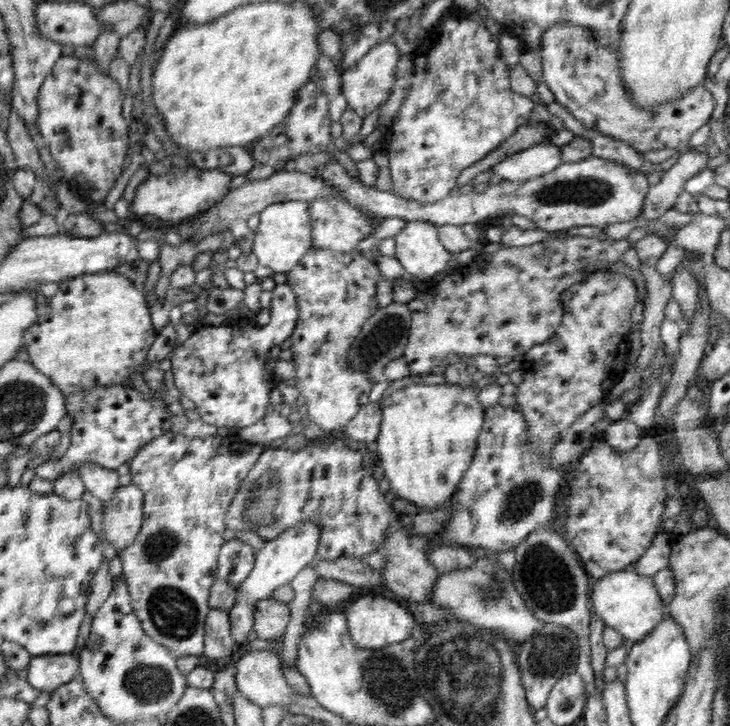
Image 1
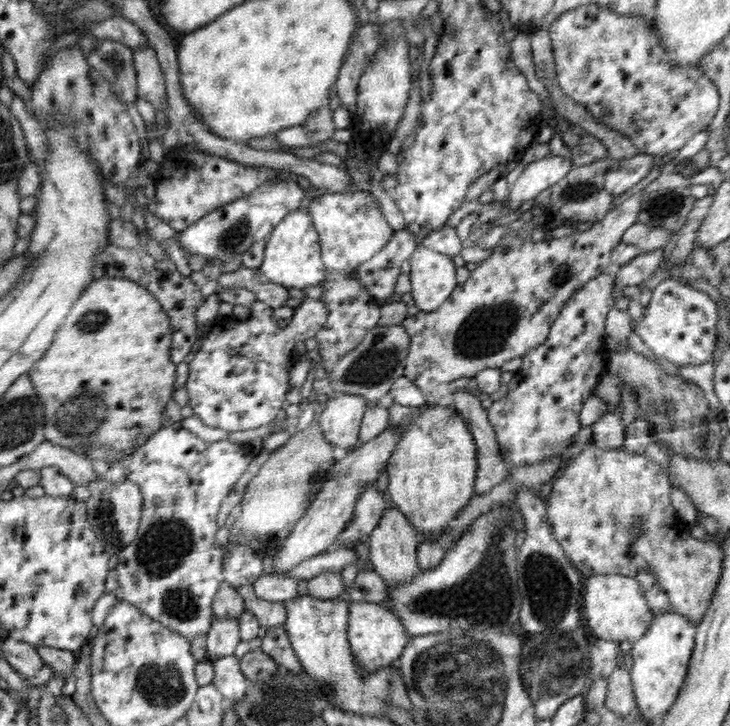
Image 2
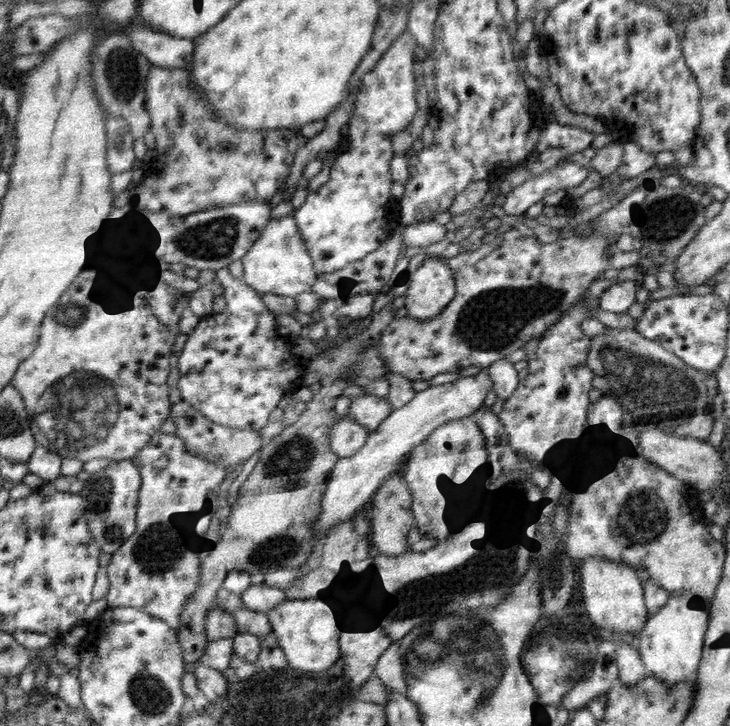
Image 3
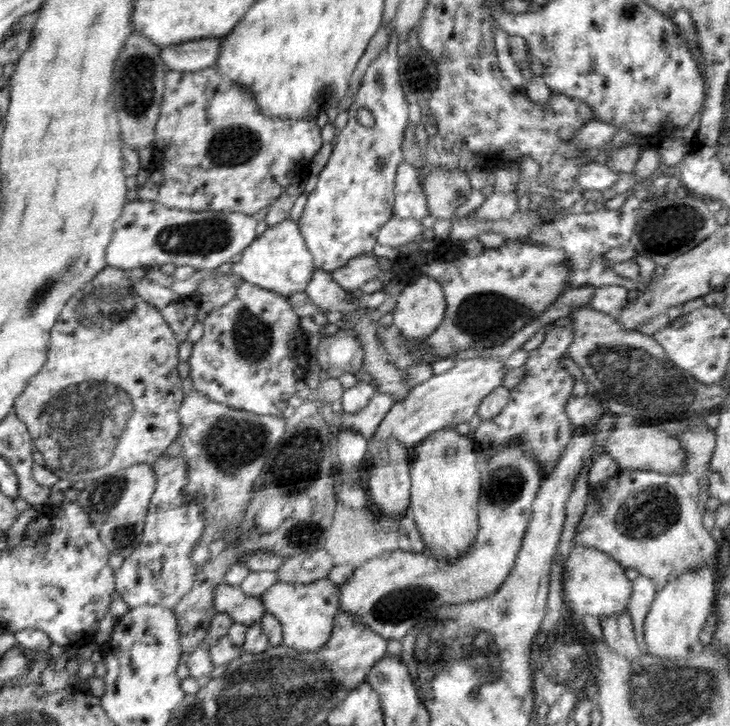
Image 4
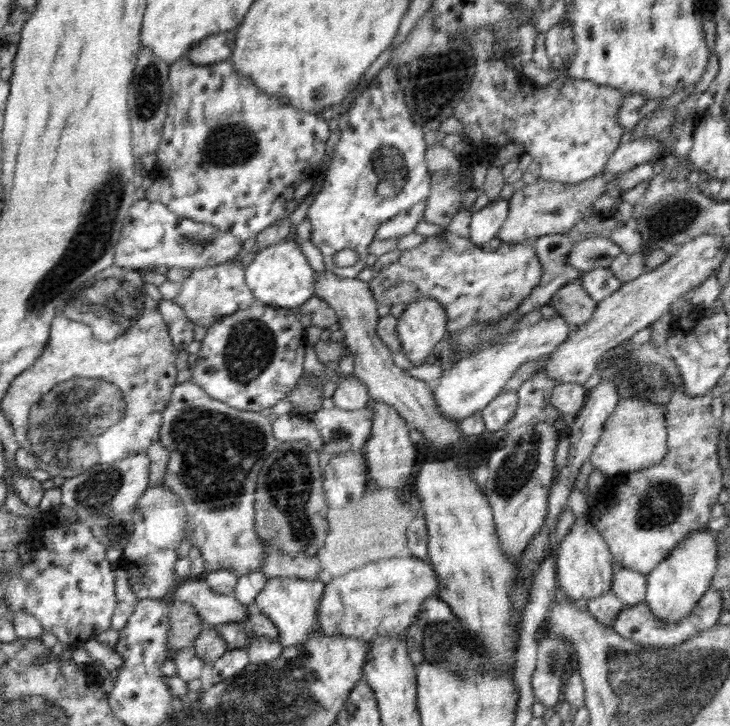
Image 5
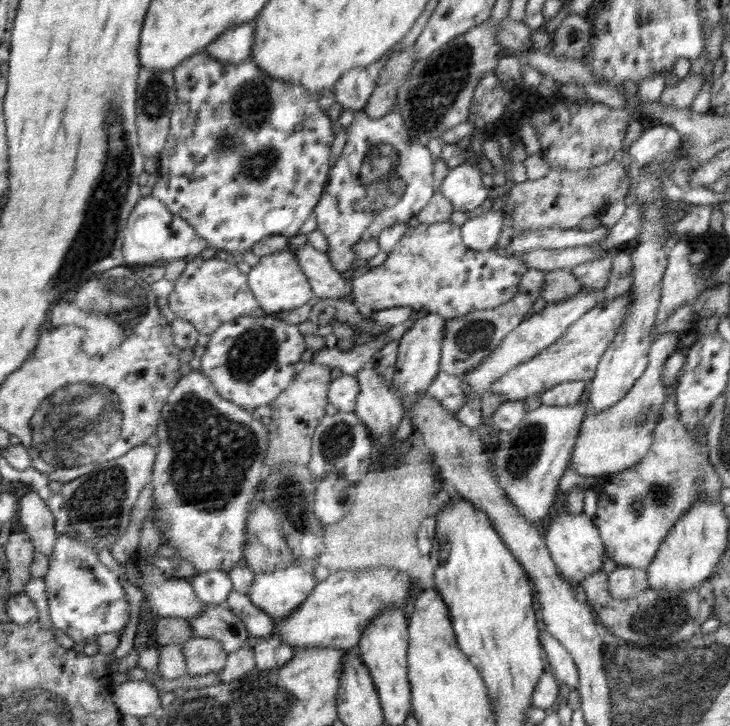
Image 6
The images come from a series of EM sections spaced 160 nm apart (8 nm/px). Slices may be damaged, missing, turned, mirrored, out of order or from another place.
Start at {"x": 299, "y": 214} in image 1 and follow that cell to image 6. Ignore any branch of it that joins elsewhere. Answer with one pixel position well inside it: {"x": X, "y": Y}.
{"x": 278, "y": 282}

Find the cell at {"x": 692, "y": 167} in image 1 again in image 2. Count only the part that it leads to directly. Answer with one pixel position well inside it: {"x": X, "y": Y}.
{"x": 508, "y": 304}

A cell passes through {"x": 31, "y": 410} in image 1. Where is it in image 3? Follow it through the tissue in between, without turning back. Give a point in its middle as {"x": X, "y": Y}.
{"x": 6, "y": 429}

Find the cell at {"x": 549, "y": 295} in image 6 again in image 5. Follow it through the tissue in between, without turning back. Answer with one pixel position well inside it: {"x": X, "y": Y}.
{"x": 572, "y": 301}

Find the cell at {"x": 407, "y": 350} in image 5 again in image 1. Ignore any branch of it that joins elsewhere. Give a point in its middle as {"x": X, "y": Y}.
{"x": 420, "y": 252}

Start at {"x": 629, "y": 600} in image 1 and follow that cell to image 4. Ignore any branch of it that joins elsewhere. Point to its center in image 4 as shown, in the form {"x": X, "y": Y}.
{"x": 594, "y": 582}

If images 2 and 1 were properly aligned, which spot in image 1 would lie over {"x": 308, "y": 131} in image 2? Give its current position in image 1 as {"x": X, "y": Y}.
{"x": 301, "y": 128}

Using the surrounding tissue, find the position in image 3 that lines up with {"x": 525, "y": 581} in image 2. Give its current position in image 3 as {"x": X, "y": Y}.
{"x": 530, "y": 566}

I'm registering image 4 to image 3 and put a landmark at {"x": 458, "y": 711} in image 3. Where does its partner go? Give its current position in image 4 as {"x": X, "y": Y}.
{"x": 465, "y": 715}

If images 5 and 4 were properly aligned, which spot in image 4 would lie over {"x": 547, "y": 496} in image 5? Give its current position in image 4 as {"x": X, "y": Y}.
{"x": 545, "y": 497}

